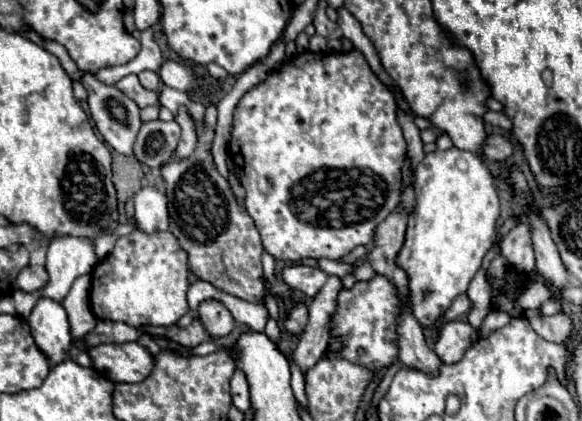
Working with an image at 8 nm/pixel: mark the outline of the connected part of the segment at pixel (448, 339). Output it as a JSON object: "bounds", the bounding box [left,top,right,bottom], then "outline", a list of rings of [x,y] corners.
{"bounds":[434,320,478,364],"outline":[[[450,320],[440,332],[440,340],[434,346],[434,352],[440,356],[444,364],[454,364],[464,356],[464,348],[478,338],[476,330],[462,320]]]}

